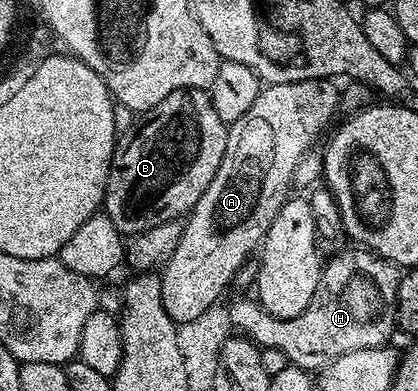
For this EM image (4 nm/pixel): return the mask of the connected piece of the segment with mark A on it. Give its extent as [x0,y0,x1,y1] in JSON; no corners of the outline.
[160,79,339,325]

